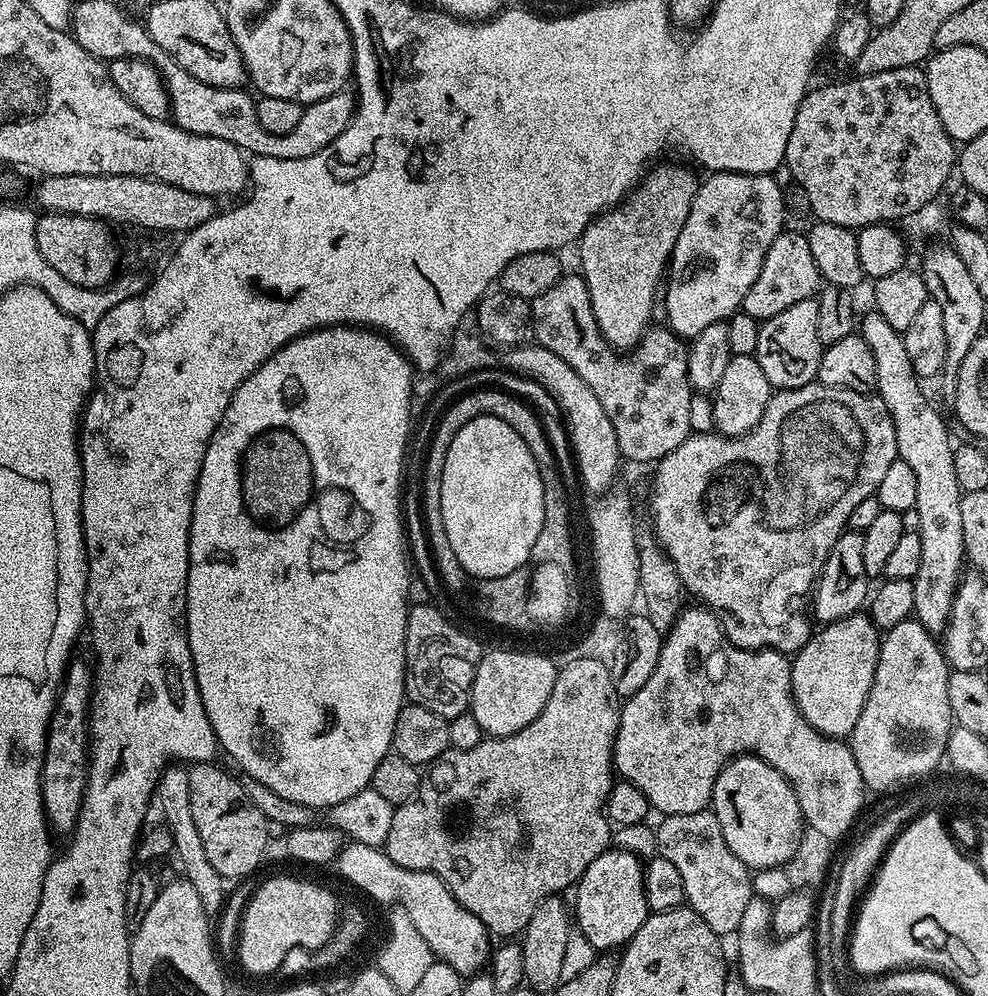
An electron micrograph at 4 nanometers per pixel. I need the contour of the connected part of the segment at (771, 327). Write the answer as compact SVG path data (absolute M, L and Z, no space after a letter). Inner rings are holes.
M815 299L803 300L763 321L758 334L756 361L762 366L773 389L801 388L816 380L820 365L821 346L818 342L818 306Z

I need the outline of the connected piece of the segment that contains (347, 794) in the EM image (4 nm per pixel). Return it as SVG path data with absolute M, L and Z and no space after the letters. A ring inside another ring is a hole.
M333 324L331 328L317 328L314 332L307 332L305 336L298 336L286 346L282 346L268 361L250 378L242 382L242 386L232 396L230 406L222 418L222 422L214 430L214 434L208 443L208 449L204 455L204 461L200 467L200 476L196 479L196 493L192 499L192 521L190 522L190 534L188 535L188 577L186 578L186 631L188 645L192 655L192 669L198 682L198 690L202 694L202 706L206 706L206 718L210 718L210 726L214 726L216 743L237 764L243 775L257 779L263 786L278 794L281 798L288 798L292 802L301 803L302 806L315 810L330 810L338 802L346 802L346 798L354 798L363 788L369 787L372 775L382 762L382 758L388 755L394 738L394 722L406 703L404 695L404 667L406 666L406 626L408 625L408 566L410 570L410 556L406 551L406 528L402 523L402 473L404 466L404 447L410 442L410 430L408 434L408 419L412 416L412 399L414 393L412 382L414 369L408 362L408 357L395 347L387 336L359 326L347 324Z

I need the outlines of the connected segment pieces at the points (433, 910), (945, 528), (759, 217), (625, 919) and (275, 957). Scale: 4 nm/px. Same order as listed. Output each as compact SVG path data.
M345 843L336 859L341 876L368 897L385 906L397 903L408 912L408 916L432 954L448 964L462 978L477 975L489 961L492 945L485 924L472 914L449 892L437 875L429 871L406 870L398 866L381 848L365 843Z
M869 310L865 316L863 313L859 317L858 335L874 354L875 391L892 416L897 457L914 470L918 489L915 507L919 513L919 525L916 531L922 542L922 566L918 566L918 574L911 580L914 586L912 611L915 620L924 629L940 634L948 625L950 606L956 597L956 589L960 587L965 571L963 568L966 568L960 509L962 493L954 478L954 444L948 441L948 424L943 414L924 397L920 389L921 381L910 362L902 333L894 330L894 326L890 326L880 312Z
M714 172L707 177L709 180L699 185L696 189L696 197L690 206L690 215L686 217L686 226L682 226L682 234L678 234L678 242L674 242L671 261L666 269L666 284L668 280L668 289L662 292L662 308L668 315L666 320L667 327L671 328L677 336L681 338L691 338L702 334L706 326L723 324L729 316L741 311L746 294L750 294L750 286L758 278L758 270L762 270L762 262L766 262L766 250L770 250L770 245L774 243L774 238L778 238L780 232L785 231L784 224L784 192L780 189L780 184L771 175L765 174L746 174L745 172Z
M609 847L608 851L598 854L590 866L582 874L582 878L574 886L576 892L576 908L574 904L574 924L581 934L586 936L590 945L597 950L620 950L629 940L638 934L642 922L648 917L648 903L644 893L644 864L632 852L624 848Z
M276 876L253 894L244 912L244 921L240 924L240 964L256 976L275 973L291 947L313 950L323 946L335 931L337 919L336 900L322 885L311 884L308 880L295 880L292 876Z

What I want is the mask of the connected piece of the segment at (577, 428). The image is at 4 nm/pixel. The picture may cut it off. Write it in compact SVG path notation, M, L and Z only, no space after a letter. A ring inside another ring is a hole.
M523 345L507 351L505 356L509 369L519 370L532 377L545 388L546 394L556 403L558 416L563 421L563 428L567 432L571 454L583 487L589 493L590 491L600 492L599 494L607 493L613 487L612 479L615 478L620 464L622 465L622 457L618 438L614 438L614 426L610 426L610 417L606 415L602 402L598 402L594 390L590 390L590 386L587 386L586 382L578 377L578 374L562 358L558 357L558 354L540 345Z

